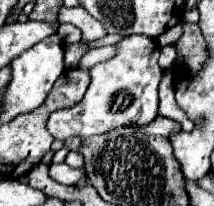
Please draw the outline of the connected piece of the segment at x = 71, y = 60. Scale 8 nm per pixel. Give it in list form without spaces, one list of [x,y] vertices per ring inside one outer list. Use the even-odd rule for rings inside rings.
[[[81,40],[79,43],[73,43],[65,48],[64,63],[68,69],[78,66],[80,59],[89,49],[87,43],[87,41]]]

